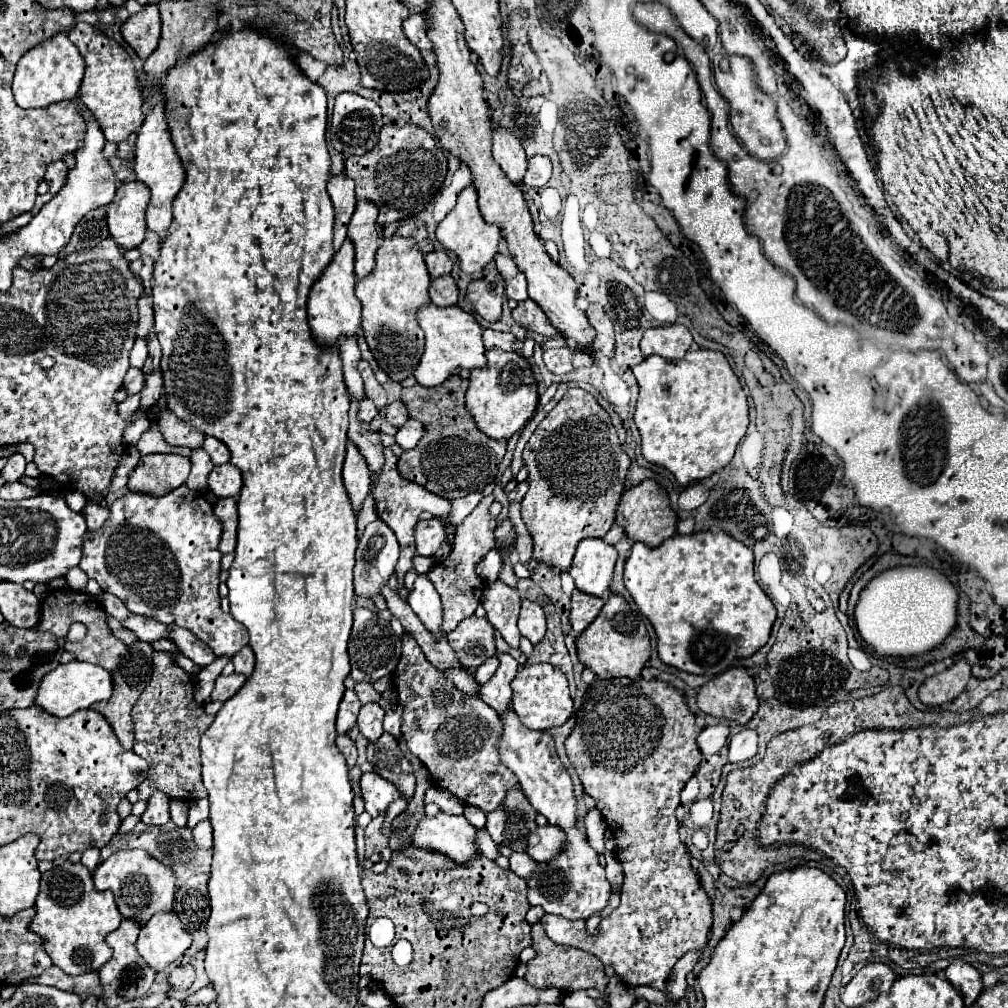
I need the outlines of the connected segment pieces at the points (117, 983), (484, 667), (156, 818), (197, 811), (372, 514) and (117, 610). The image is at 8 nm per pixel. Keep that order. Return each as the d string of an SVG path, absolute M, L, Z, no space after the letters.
M122 921L120 927L106 937L106 943L114 949L112 959L98 971L102 989L104 989L100 999L104 1001L106 1007L118 1007L124 1001L144 997L154 983L154 971L146 965L146 961L142 961L142 957L138 957L136 947L134 947L138 931L140 931L140 925L134 925L134 921Z
M490 657L490 659L486 659L480 667L476 667L476 681L480 683L480 685L484 685L486 681L490 681L490 677L494 675L494 669L498 667L498 659L496 657Z
M154 791L148 799L148 807L142 815L142 821L146 825L164 825L164 823L168 823L170 821L168 801L170 801L170 797L166 797L166 793Z
M198 799L194 803L190 803L190 811L188 811L188 827L194 827L196 823L208 819L208 799Z
M372 493L366 501L366 505L362 507L362 513L358 513L358 535L362 535L362 529L366 529L368 523L372 523L376 519L376 511L374 511L374 499L372 499Z
M104 593L104 595L102 595L102 607L104 607L104 611L106 611L108 615L116 617L118 621L126 621L128 615L130 615L130 609L128 609L118 597L114 597L114 595L110 595L110 593Z

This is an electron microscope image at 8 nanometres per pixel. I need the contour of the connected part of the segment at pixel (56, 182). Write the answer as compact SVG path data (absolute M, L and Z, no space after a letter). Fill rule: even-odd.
M54 161L48 165L46 169L46 183L50 187L50 193L58 193L58 189L62 189L62 181L66 179L66 163L64 161Z

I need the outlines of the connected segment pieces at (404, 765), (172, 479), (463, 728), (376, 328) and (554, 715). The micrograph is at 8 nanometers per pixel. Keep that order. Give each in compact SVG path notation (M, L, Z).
M382 733L382 737L374 743L368 743L366 757L372 763L374 771L384 779L390 779L398 791L406 799L414 795L414 773L408 759L402 755L398 741L390 733Z
M152 453L140 457L140 463L130 473L128 489L162 497L180 487L190 473L190 459L182 455Z
M404 633L402 639L402 657L394 671L394 685L398 691L398 703L404 705L402 733L406 737L408 749L430 771L432 785L448 789L464 805L474 805L484 813L492 813L494 809L498 809L510 789L520 789L514 773L510 773L498 761L496 741L502 729L498 713L490 705L482 703L480 697L474 697L474 701L470 701L470 697L462 697L462 693L458 693L458 689L454 689L454 685L450 685L450 681L446 681L430 661L426 661L426 655L422 653L420 645L408 633Z
M390 237L384 239L378 247L376 253L376 267L372 269L372 273L356 283L356 297L362 303L362 331L364 337L368 341L368 347L378 363L378 367L392 379L392 381L402 381L406 377L410 377L414 373L414 369L420 363L420 357L424 353L424 333L418 327L416 321L416 311L430 303L428 299L428 285L430 285L430 275L424 263L424 255L420 253L418 245L414 239L410 237Z
M538 663L538 665L524 665L518 669L516 677L512 679L512 709L520 717L520 721L528 729L550 729L562 725L574 711L574 703L568 691L568 679L566 675L556 669L550 663Z

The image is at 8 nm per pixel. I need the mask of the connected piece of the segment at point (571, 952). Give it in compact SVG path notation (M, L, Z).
M540 923L532 925L532 941L534 941L532 947L536 951L536 957L526 963L528 971L526 971L524 979L530 985L534 985L536 989L556 987L562 993L574 993L574 991L580 991L580 989L598 989L598 991L606 989L608 977L604 973L602 963L594 955L590 955L590 953L586 953L578 947L576 949L574 947L564 947L564 945L558 945L558 943L550 941Z

